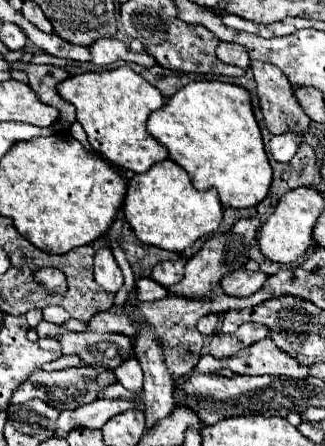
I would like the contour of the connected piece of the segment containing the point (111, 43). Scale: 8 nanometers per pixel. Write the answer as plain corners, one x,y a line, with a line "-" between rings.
102,38
96,40
90,46
92,52
92,62
98,66
110,66
116,62
134,62
144,68
150,68
156,64
156,60
144,50
144,52
132,52
124,42
116,38

